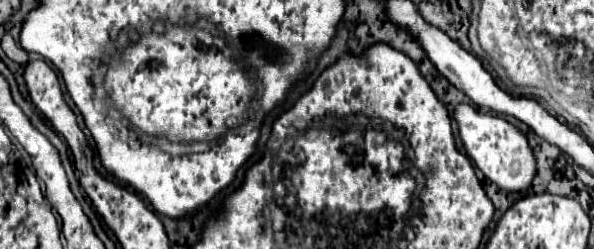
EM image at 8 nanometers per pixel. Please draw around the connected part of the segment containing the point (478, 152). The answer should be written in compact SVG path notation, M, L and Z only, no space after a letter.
M458 105L454 111L454 119L458 121L460 137L464 141L466 153L476 161L476 167L500 189L510 193L526 191L536 177L536 157L528 143L528 137L510 121L502 117L494 117L488 113L478 113L472 105Z

